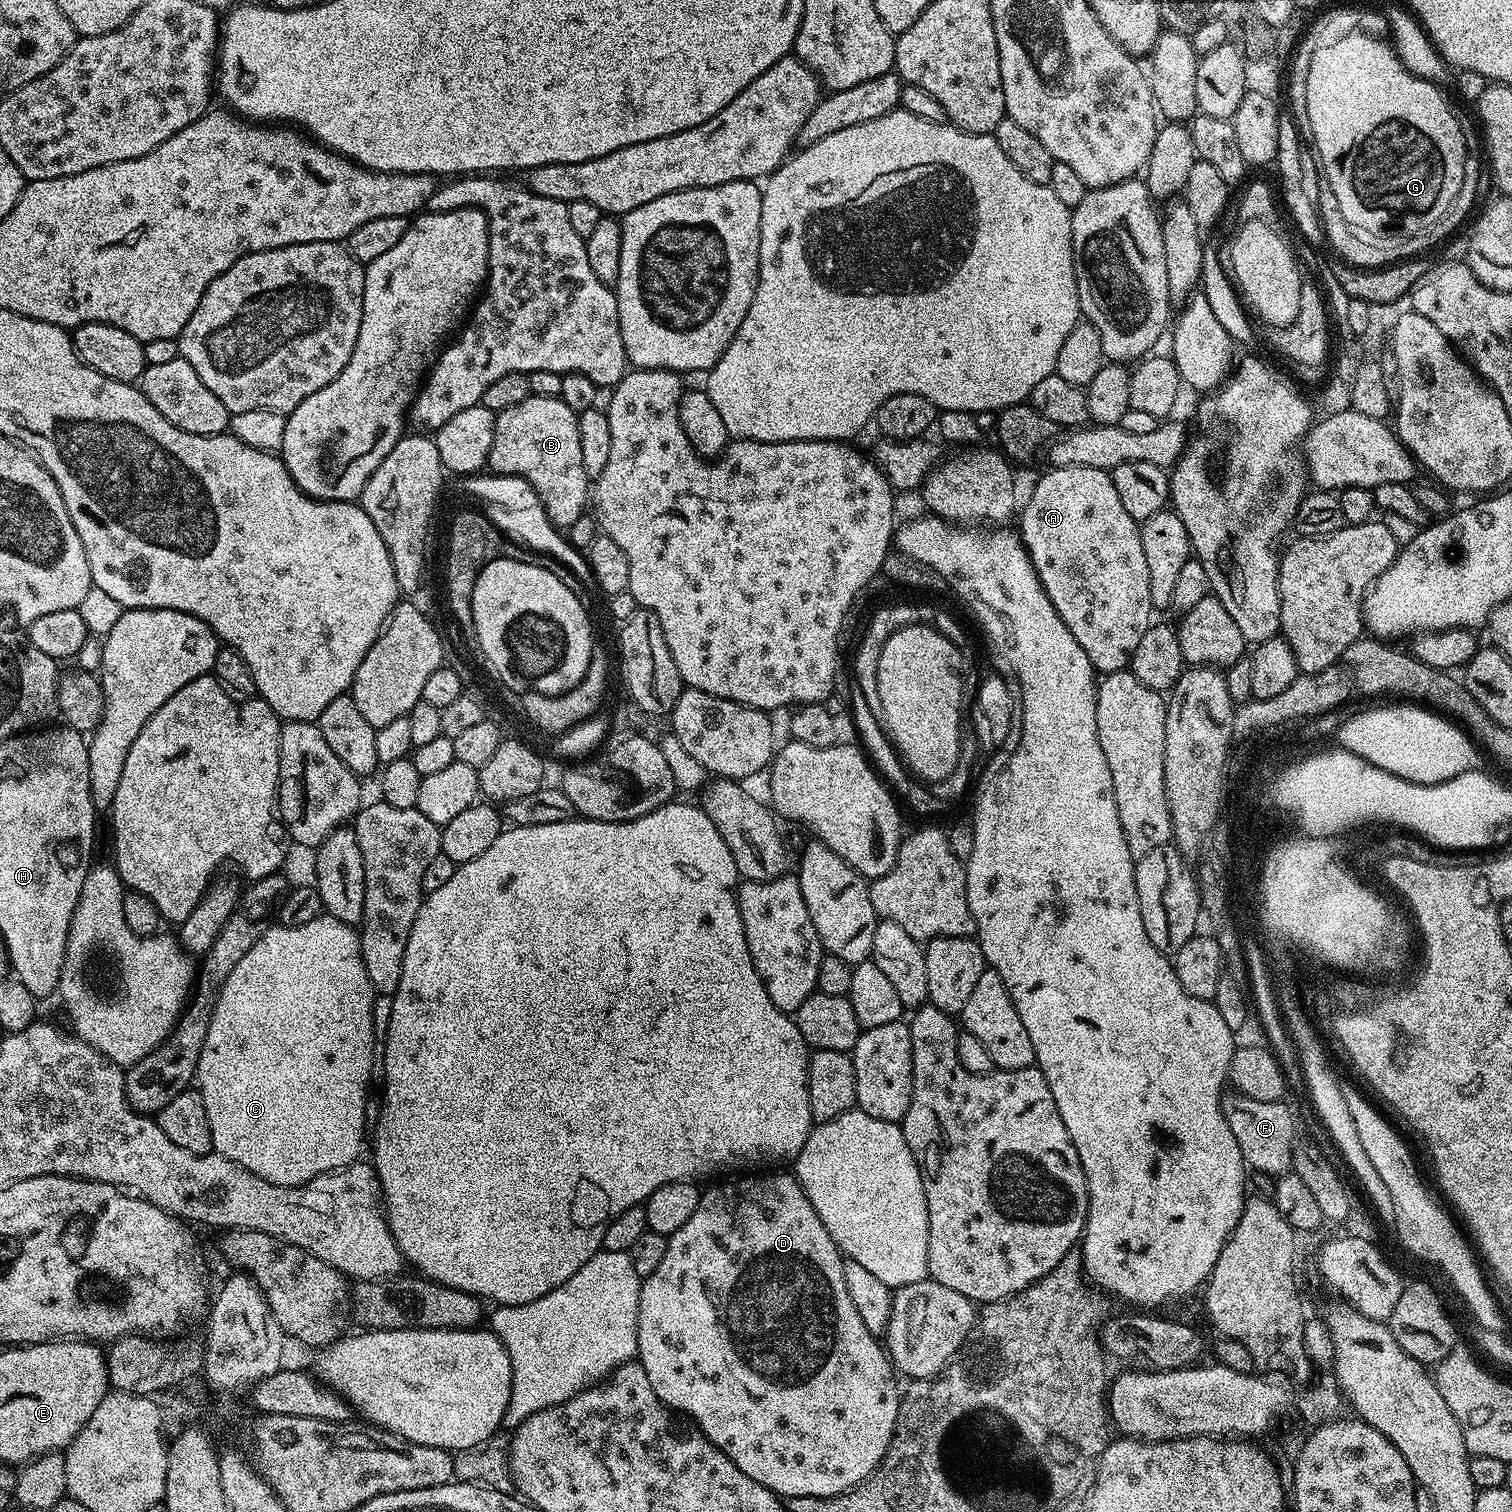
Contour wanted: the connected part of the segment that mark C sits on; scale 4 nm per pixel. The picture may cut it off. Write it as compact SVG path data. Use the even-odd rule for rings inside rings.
M321 914L318 918L313 918L311 922L306 922L303 926L286 926L277 923L275 926L265 930L262 938L258 938L258 942L254 942L254 946L250 946L250 950L246 950L246 954L242 954L242 958L238 958L238 966L234 966L234 970L230 970L230 974L220 985L216 993L216 1002L212 1006L212 1017L210 1018L210 1030L206 1030L206 1042L202 1042L202 1050L198 1058L198 1066L196 1067L196 1075L194 1077L195 1087L202 1094L202 1102L206 1106L206 1118L210 1118L210 1138L212 1139L212 1152L218 1156L224 1156L230 1162L234 1162L238 1166L242 1166L246 1170L250 1170L254 1174L258 1174L258 1178L262 1178L266 1182L270 1182L274 1186L286 1186L293 1188L299 1184L310 1182L314 1178L318 1178L327 1172L337 1172L339 1168L345 1168L351 1164L357 1163L361 1159L360 1147L365 1147L366 1136L364 1140L364 1115L368 1112L368 1083L372 1080L372 1055L377 1055L378 1041L375 1038L375 1022L373 1020L373 1008L377 993L372 991L372 983L370 982L370 974L366 974L366 962L362 962L362 950L360 949L360 934L353 925L346 922L338 922L338 918Z

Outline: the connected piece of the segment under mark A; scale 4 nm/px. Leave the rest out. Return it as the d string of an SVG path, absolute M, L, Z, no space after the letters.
M1049 467L1047 469L1048 473L1037 482L1032 488L1032 493L1028 496L1028 501L1023 501L1022 507L1018 512L1018 520L1020 516L1020 528L1018 527L1018 535L1020 541L1024 544L1024 549L1028 552L1028 557L1030 562L1034 566L1034 570L1038 574L1038 578L1042 582L1042 586L1046 590L1046 594L1050 598L1050 602L1054 606L1054 610L1058 610L1058 614L1062 618L1062 622L1066 622L1066 630L1070 630L1070 634L1074 634L1074 639L1078 642L1078 646L1082 646L1082 650L1086 650L1086 658L1090 658L1093 668L1096 669L1097 673L1104 674L1109 670L1114 672L1125 671L1131 665L1132 655L1134 654L1135 648L1138 646L1138 642L1142 639L1142 634L1146 634L1149 624L1153 623L1154 620L1154 609L1152 606L1152 599L1150 598L1150 570L1146 567L1146 554L1142 550L1142 538L1140 537L1140 524L1134 518L1130 518L1130 513L1122 506L1122 502L1118 499L1118 490L1114 490L1114 482L1112 481L1111 475L1108 472L1103 472L1102 470L1094 470L1093 468L1054 468Z

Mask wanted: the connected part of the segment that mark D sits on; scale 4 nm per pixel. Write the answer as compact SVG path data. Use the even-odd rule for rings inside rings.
M768 1170L763 1174L744 1174L739 1178L728 1178L723 1182L713 1184L716 1184L713 1188L707 1189L705 1187L701 1191L698 1210L694 1210L694 1214L690 1214L690 1218L686 1218L686 1222L682 1222L680 1229L668 1237L666 1254L663 1256L662 1262L658 1262L654 1274L643 1277L640 1286L640 1305L638 1306L638 1346L636 1347L638 1362L646 1370L646 1378L650 1378L650 1386L654 1386L654 1394L658 1394L658 1398L665 1408L676 1414L685 1412L697 1424L695 1427L698 1429L699 1435L705 1436L711 1444L718 1446L718 1450L722 1450L722 1454L726 1454L726 1458L730 1458L730 1462L734 1462L734 1466L738 1466L738 1470L742 1470L742 1474L754 1478L754 1482L762 1482L762 1486L769 1488L775 1496L781 1498L824 1498L849 1492L851 1488L858 1486L883 1462L886 1450L892 1441L902 1395L901 1389L899 1387L896 1389L897 1377L894 1375L894 1365L888 1359L885 1345L877 1337L872 1336L870 1330L866 1330L866 1322L862 1322L858 1310L854 1310L854 1302L850 1302L850 1293L846 1291L845 1257L842 1255L839 1246L834 1242L834 1238L830 1238L826 1226L822 1226L822 1218L818 1218L810 1198L806 1198L806 1194L800 1183L796 1181L795 1175L788 1170Z

